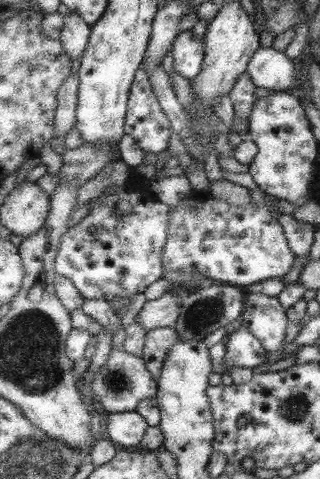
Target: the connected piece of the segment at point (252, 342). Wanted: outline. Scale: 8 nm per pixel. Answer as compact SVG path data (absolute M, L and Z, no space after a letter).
M239 324L233 328L227 344L229 353L225 360L225 372L235 367L261 370L266 365L265 359L270 351L249 327Z

